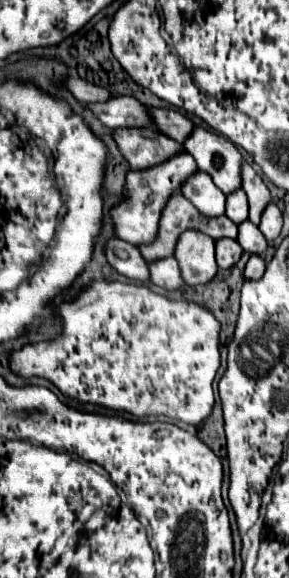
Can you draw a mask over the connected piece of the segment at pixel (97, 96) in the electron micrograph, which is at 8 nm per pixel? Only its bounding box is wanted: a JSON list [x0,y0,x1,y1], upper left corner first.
[66,79,116,103]

